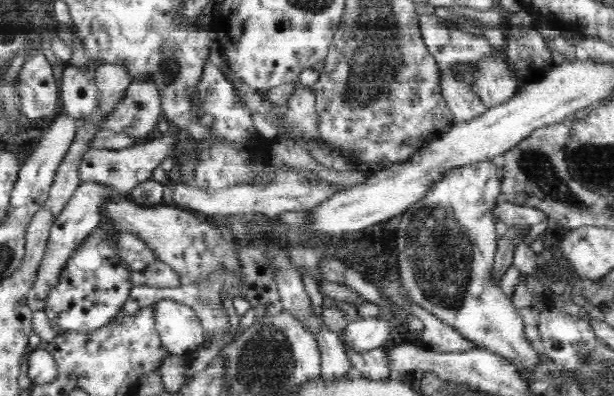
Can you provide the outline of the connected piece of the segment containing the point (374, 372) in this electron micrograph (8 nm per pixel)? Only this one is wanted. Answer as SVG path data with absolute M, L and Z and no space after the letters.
M379 347L360 353L349 348L346 352L351 359L351 366L359 369L363 377L391 380L391 369L389 369L387 353L385 353L384 348Z

